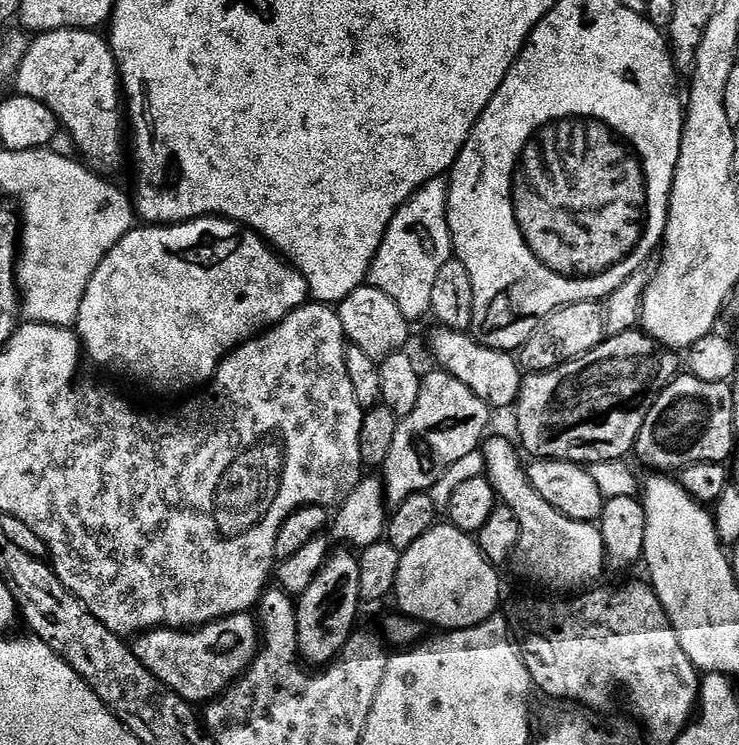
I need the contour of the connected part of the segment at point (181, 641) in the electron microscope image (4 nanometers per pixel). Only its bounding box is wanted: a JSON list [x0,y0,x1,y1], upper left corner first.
[131,611,262,706]

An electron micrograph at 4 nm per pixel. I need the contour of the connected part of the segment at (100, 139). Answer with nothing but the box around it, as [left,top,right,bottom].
[15,28,126,174]

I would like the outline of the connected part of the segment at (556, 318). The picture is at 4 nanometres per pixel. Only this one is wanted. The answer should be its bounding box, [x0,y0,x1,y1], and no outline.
[518,300,608,374]

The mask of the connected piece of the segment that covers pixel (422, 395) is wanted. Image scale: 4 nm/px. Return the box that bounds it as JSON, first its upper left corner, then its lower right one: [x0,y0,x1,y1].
[382,370,490,506]

